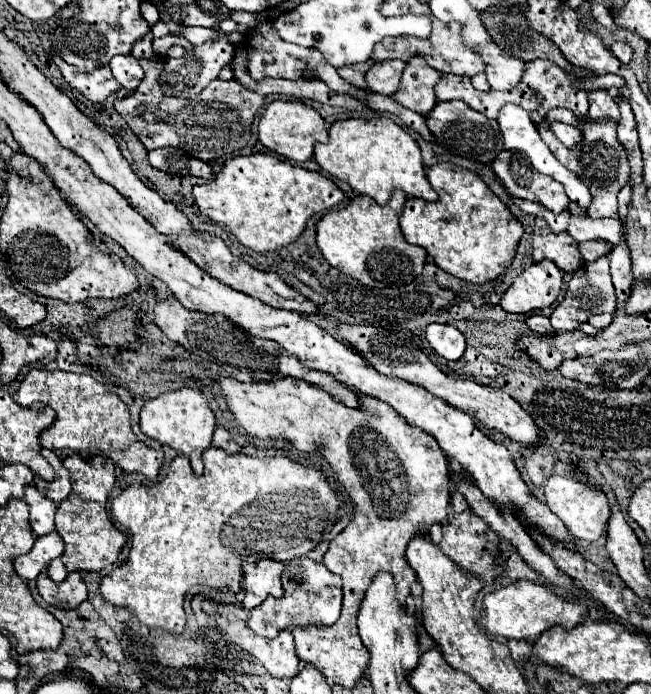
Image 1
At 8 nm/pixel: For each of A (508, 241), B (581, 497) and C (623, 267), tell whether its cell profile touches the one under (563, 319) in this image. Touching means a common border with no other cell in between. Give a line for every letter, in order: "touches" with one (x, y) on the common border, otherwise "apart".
A: apart
B: apart
C: touches (612, 282)

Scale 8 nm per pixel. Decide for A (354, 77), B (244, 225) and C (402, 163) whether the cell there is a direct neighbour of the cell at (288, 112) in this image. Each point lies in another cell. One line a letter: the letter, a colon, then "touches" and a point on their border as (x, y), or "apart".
A: apart
B: touches (278, 155)
C: touches (320, 142)

